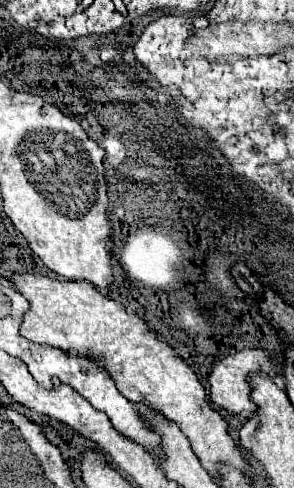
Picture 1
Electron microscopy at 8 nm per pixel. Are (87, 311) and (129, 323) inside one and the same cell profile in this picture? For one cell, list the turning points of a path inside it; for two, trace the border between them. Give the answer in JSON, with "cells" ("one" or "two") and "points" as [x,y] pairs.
{"cells":"one","points":[[127,324]]}

